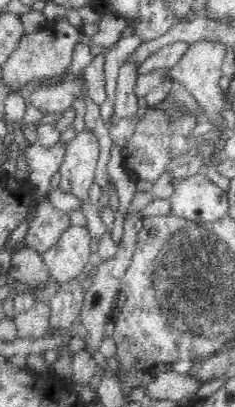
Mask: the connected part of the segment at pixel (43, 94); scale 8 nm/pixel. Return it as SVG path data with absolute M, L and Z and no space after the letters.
M64 81L51 86L43 86L34 90L28 98L32 105L46 113L58 113L72 106L74 99L87 94L84 81Z

